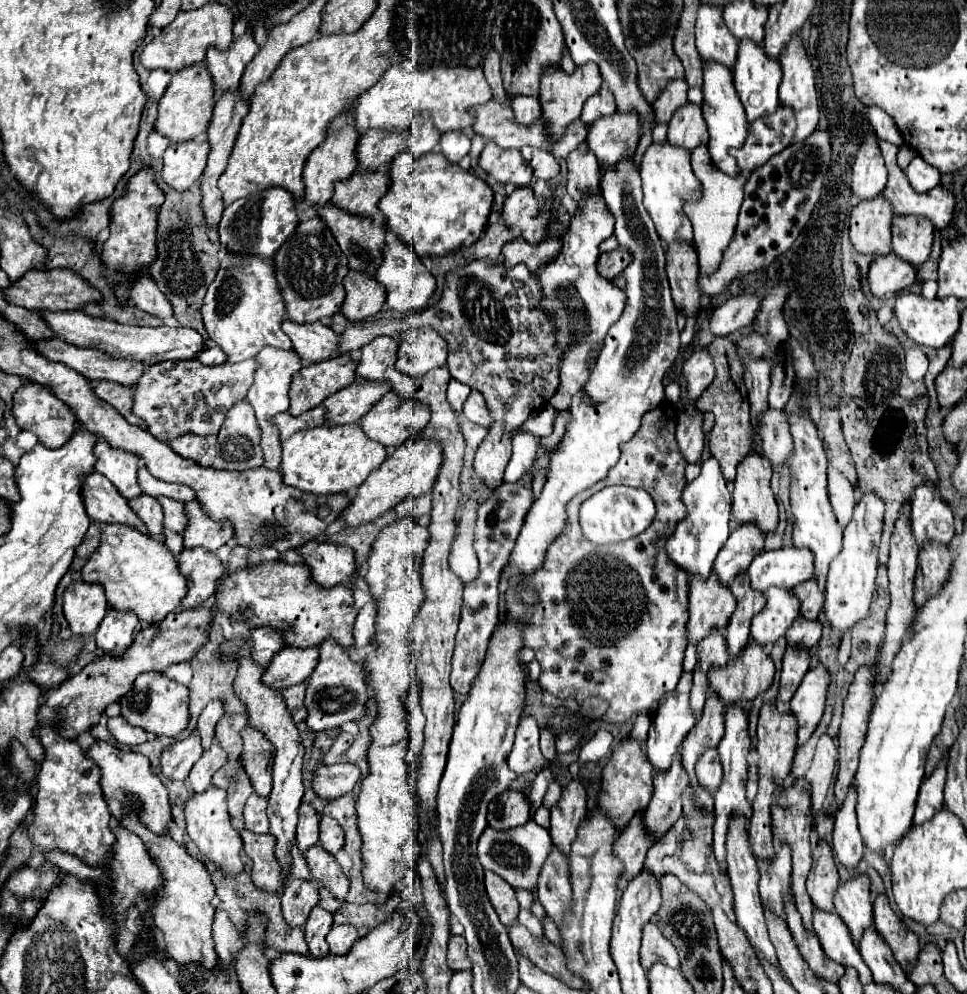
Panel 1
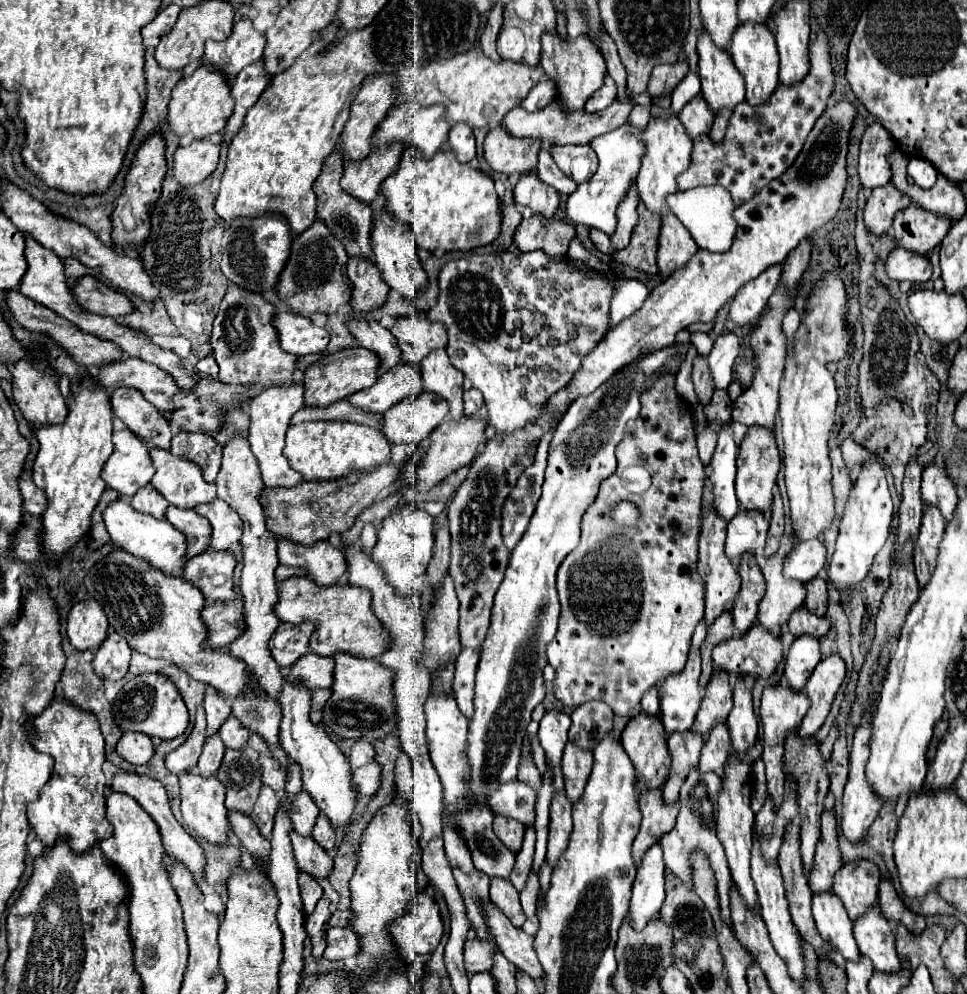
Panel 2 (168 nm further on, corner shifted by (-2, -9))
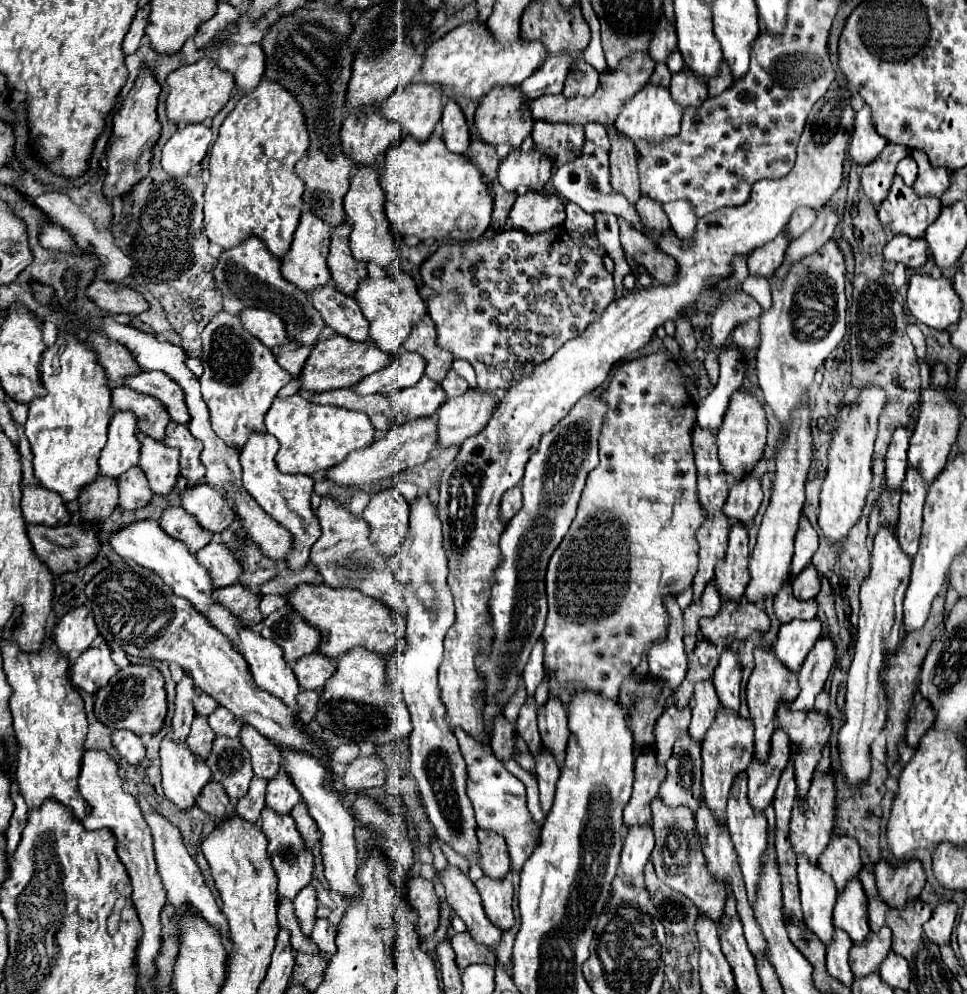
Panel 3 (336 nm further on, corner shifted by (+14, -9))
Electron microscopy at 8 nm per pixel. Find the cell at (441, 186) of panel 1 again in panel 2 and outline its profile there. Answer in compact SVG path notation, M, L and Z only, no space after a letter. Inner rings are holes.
M466 124L452 126L448 144L456 156L450 150L440 150L432 160L424 160L416 148L404 150L396 174L380 186L388 214L408 224L426 252L438 248L444 252L468 252L494 242L500 234L500 202L494 192L494 180L466 164L476 156L472 128Z

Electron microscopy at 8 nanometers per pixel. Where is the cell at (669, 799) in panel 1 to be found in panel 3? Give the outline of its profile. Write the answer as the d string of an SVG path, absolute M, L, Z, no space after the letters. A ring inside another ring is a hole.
M670 704L664 714L658 718L654 734L656 734L656 752L658 752L658 762L666 764L668 756L672 754L672 746L678 736L688 732L690 724L690 708L676 708Z

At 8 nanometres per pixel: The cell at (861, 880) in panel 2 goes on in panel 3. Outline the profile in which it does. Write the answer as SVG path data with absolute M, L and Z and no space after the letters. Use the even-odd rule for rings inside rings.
M832 836L828 846L824 848L824 852L820 854L818 864L824 868L824 872L828 872L832 876L838 892L842 892L846 882L850 878L856 878L862 868L860 846L858 846L856 838Z

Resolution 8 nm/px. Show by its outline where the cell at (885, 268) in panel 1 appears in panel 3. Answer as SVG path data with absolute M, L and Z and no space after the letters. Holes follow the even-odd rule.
M896 234L884 248L884 258L902 262L908 268L920 268L928 260L928 244L922 238Z

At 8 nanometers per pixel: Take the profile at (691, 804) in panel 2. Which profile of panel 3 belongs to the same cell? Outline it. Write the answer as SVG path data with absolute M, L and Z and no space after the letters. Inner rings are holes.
M684 734L676 740L674 752L666 762L666 778L660 784L660 796L668 806L688 806L696 812L702 794L700 742Z

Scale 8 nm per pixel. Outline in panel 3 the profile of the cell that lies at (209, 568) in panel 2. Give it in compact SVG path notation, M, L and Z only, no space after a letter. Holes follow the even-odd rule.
M210 542L196 556L200 558L200 564L204 564L204 568L212 572L216 588L224 588L238 582L242 574L242 564L224 542Z

